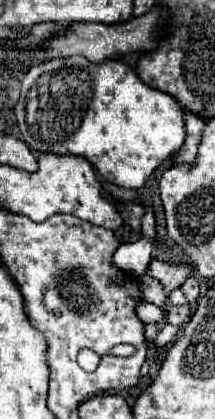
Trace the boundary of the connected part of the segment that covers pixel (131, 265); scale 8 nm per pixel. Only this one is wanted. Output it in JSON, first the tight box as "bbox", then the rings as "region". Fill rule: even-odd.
{"bbox":[112,209,156,275],"region":[[[146,209],[144,215],[144,235],[140,241],[130,243],[130,245],[122,245],[116,249],[114,257],[112,257],[112,265],[120,271],[128,271],[134,275],[142,275],[152,259],[152,243],[154,243],[154,233],[156,233],[156,223],[154,223],[154,215],[152,209]]]}

